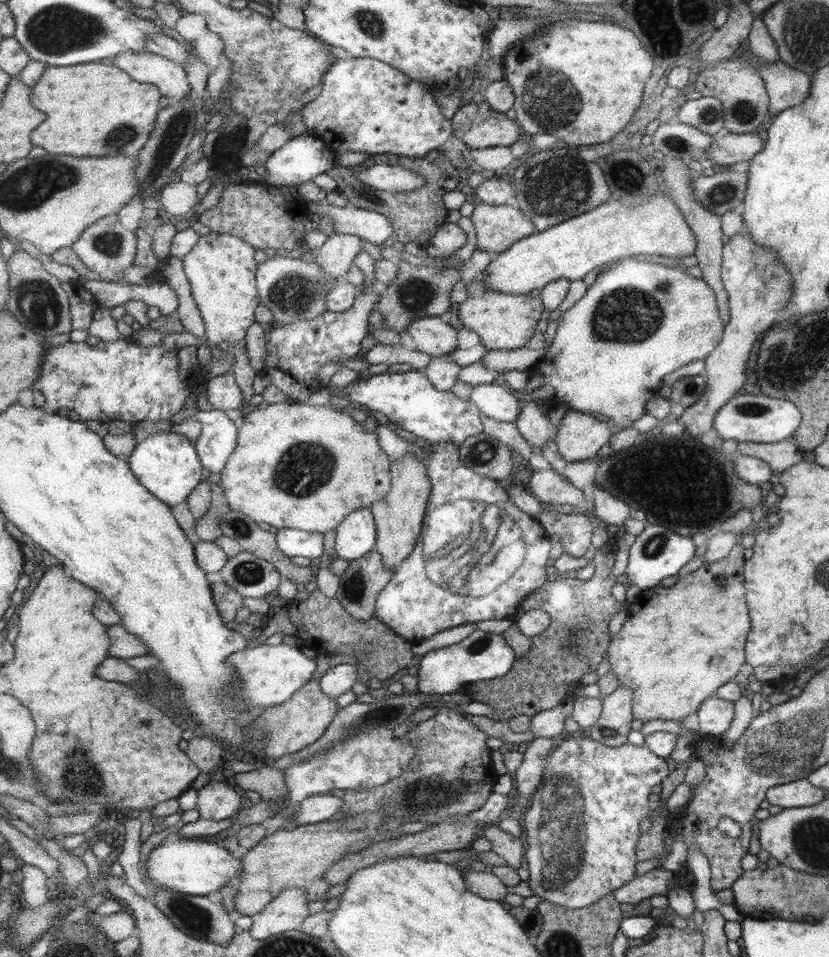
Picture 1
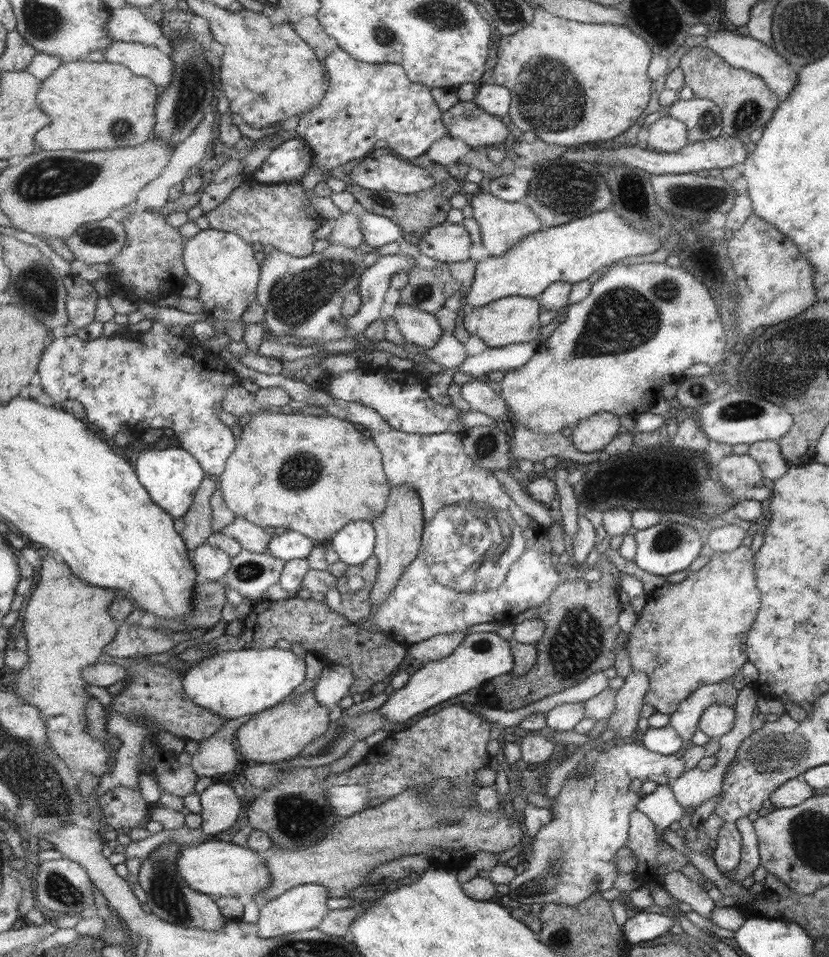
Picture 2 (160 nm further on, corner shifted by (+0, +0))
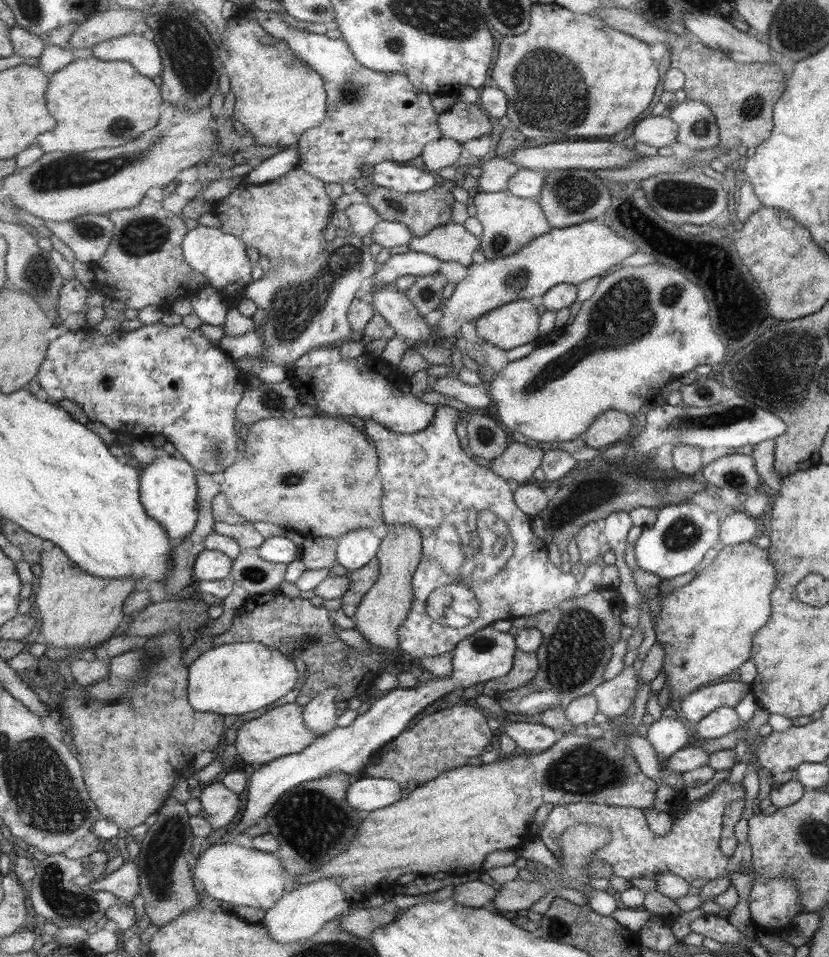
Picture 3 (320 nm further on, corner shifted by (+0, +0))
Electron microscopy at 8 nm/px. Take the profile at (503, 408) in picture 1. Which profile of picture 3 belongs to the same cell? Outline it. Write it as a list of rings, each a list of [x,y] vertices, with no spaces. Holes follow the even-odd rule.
[[[449,376],[435,378],[428,384],[427,389],[461,401],[466,404],[468,411],[476,409],[485,411],[491,401],[489,396],[487,396],[487,389],[481,385],[469,386],[469,384],[464,384]]]

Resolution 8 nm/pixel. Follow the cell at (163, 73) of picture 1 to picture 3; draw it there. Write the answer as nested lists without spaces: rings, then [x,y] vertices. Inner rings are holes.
[[[131,33],[112,38],[91,47],[93,56],[105,62],[130,62],[141,74],[149,78],[160,76],[164,62],[160,46],[147,40],[141,33]]]

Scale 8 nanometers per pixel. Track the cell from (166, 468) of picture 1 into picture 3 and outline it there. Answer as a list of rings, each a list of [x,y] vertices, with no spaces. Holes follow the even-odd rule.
[[[167,456],[147,465],[142,472],[140,497],[147,514],[157,519],[171,540],[185,540],[195,529],[200,518],[200,490],[197,471],[185,458]]]

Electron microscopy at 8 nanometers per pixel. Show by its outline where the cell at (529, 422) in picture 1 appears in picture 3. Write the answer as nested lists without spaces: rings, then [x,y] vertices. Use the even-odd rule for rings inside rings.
[[[513,441],[500,457],[493,458],[486,465],[505,481],[515,480],[519,485],[523,485],[532,480],[533,470],[540,467],[542,456],[550,446],[542,444],[537,448],[530,448]]]

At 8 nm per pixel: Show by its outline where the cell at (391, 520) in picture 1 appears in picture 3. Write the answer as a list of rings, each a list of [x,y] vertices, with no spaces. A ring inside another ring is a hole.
[[[389,524],[387,529],[380,552],[377,553],[381,565],[380,577],[358,606],[354,621],[355,628],[369,643],[385,650],[397,650],[397,645],[400,644],[398,628],[408,618],[413,605],[412,576],[423,557],[423,539],[419,530],[410,526]]]

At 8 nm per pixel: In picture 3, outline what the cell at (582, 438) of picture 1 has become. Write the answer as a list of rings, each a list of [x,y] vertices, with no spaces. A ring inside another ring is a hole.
[[[616,410],[605,411],[597,416],[585,431],[585,446],[602,450],[618,441],[625,442],[629,428],[631,428],[631,422],[627,413]]]

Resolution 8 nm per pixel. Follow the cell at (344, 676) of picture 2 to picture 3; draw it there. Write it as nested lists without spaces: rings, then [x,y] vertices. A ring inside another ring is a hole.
[[[332,686],[315,698],[311,698],[304,706],[305,724],[319,737],[325,736],[337,727],[337,718],[341,712],[335,704],[337,693],[338,688]]]

